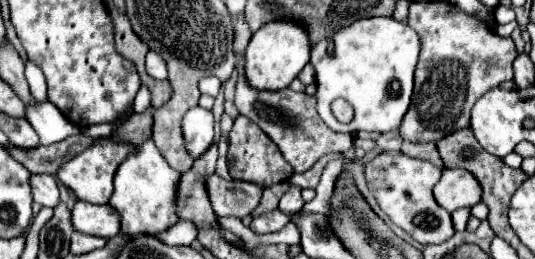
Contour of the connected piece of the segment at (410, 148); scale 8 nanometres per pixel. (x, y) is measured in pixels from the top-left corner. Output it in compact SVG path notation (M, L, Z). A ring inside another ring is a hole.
M404 141L401 147L401 152L406 156L414 156L414 158L430 160L432 164L444 168L444 164L440 162L440 156L438 156L438 150L436 150L436 144L434 142L414 143Z

